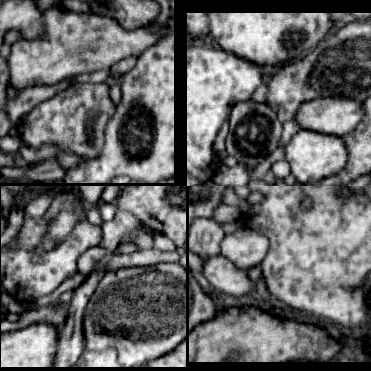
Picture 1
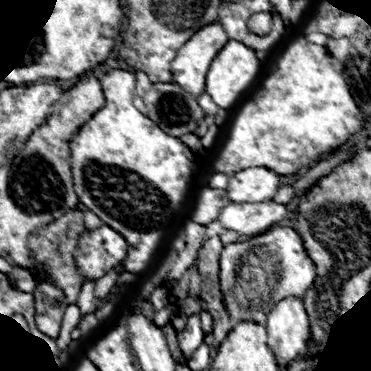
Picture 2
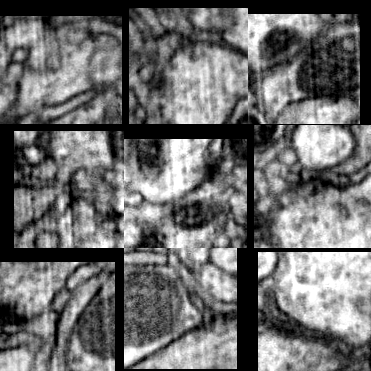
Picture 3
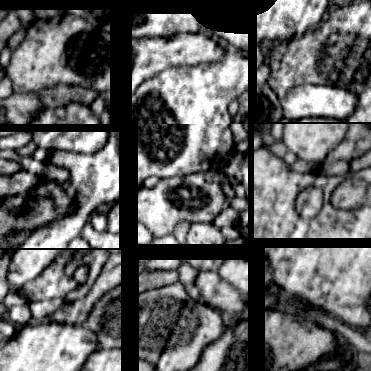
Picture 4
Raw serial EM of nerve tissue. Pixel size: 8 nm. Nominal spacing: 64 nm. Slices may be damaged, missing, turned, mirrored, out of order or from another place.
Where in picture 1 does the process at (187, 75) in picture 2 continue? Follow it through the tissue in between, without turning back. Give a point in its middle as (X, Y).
(335, 116)

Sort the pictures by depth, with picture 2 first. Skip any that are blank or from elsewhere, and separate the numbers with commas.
2, 4, 1, 3

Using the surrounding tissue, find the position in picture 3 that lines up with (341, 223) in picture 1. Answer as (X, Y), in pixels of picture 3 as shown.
(344, 234)

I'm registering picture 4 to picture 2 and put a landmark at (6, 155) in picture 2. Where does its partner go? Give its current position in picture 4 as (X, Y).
(100, 16)

